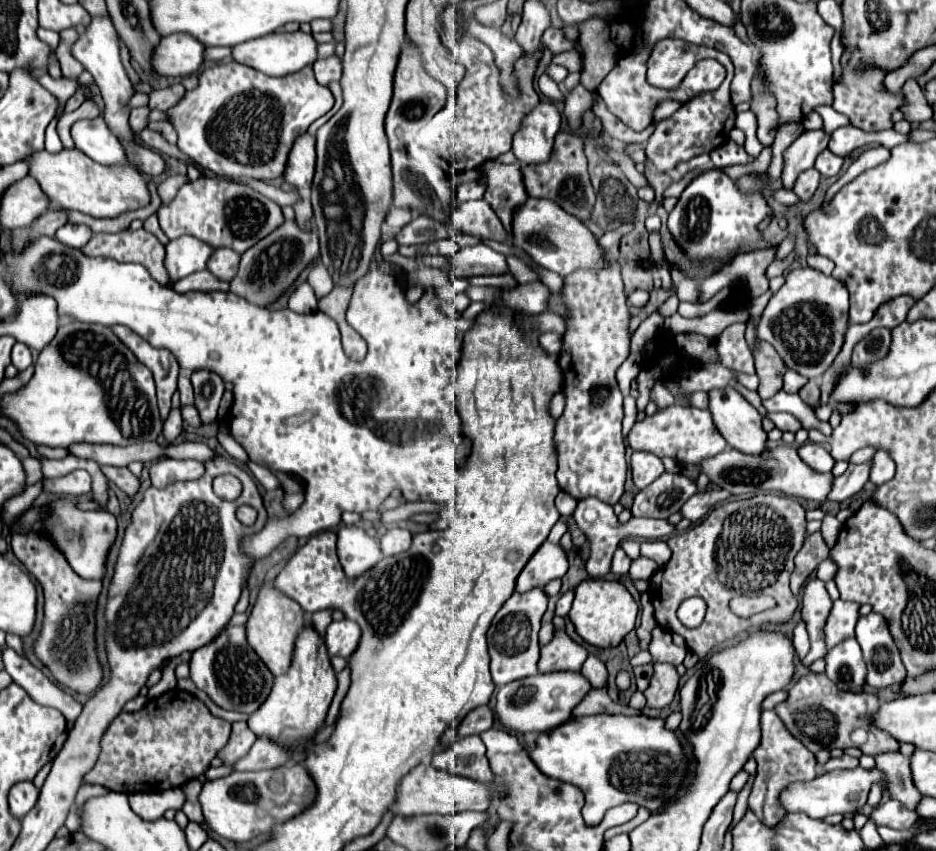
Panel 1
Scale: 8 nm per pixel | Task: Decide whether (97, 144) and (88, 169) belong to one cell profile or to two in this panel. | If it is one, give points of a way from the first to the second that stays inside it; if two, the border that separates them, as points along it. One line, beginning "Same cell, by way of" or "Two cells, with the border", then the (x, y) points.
Two cells, with the border (75, 149), (106, 166), (113, 167), (114, 164), (127, 163)

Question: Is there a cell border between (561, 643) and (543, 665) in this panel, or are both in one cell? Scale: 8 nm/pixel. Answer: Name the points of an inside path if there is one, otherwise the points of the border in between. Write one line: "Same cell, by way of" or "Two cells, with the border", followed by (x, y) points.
Same cell, by way of (549, 649)

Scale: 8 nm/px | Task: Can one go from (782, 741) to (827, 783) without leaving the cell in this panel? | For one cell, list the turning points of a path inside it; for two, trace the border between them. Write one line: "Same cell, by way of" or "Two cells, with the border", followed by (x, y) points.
Two cells, with the border (788, 816), (787, 812), (784, 812), (779, 805), (779, 793), (788, 784), (813, 780), (819, 773)

